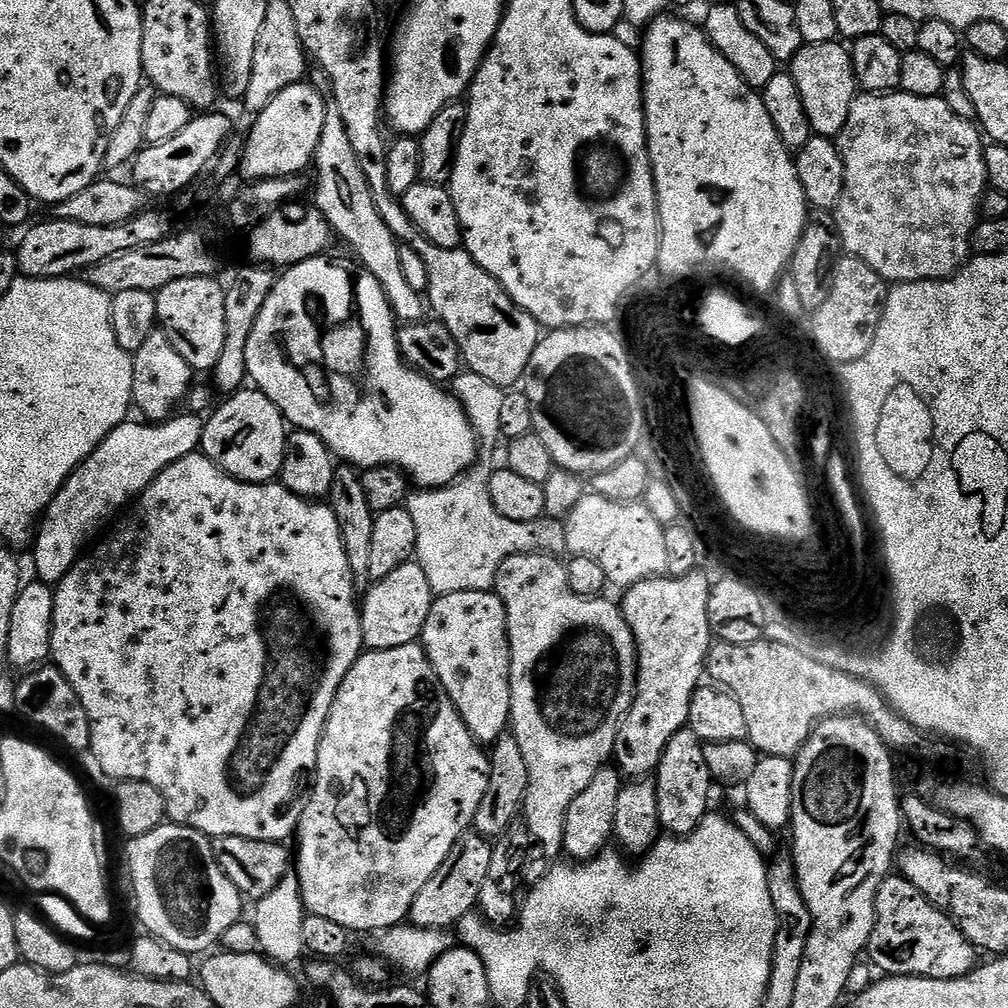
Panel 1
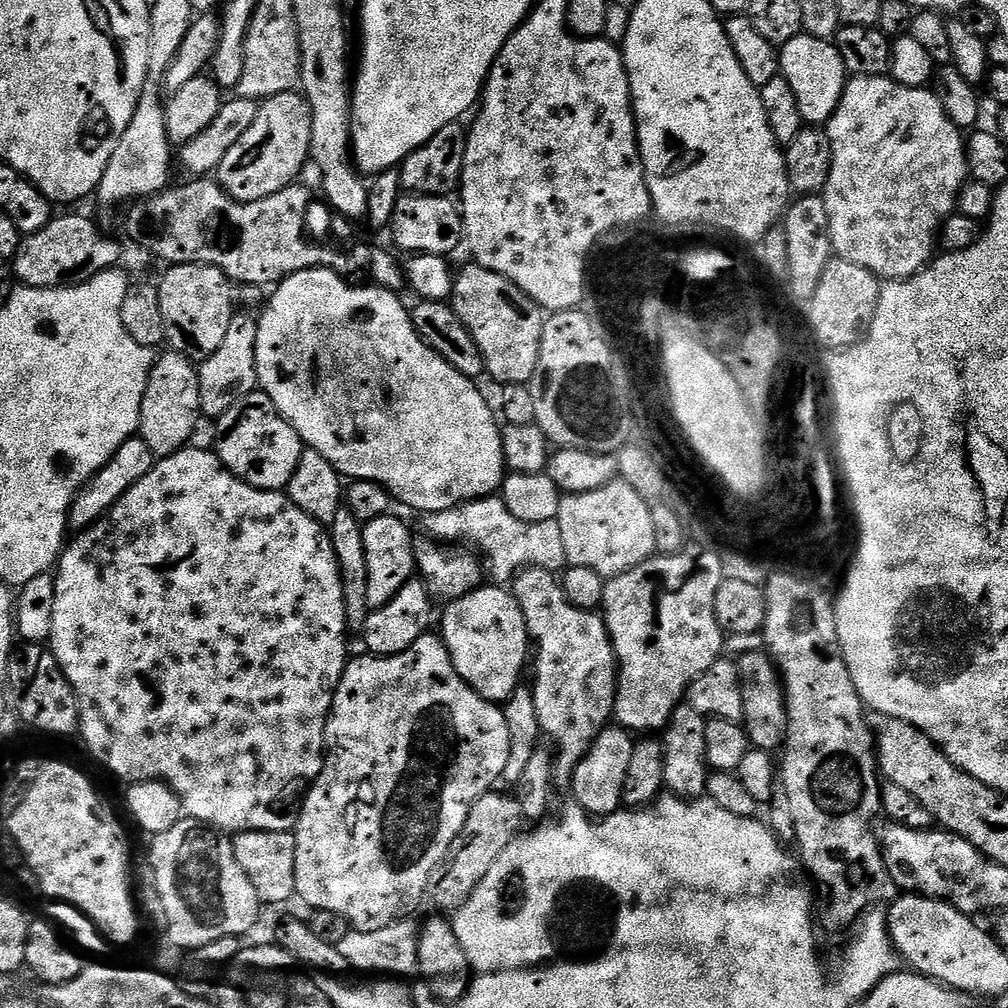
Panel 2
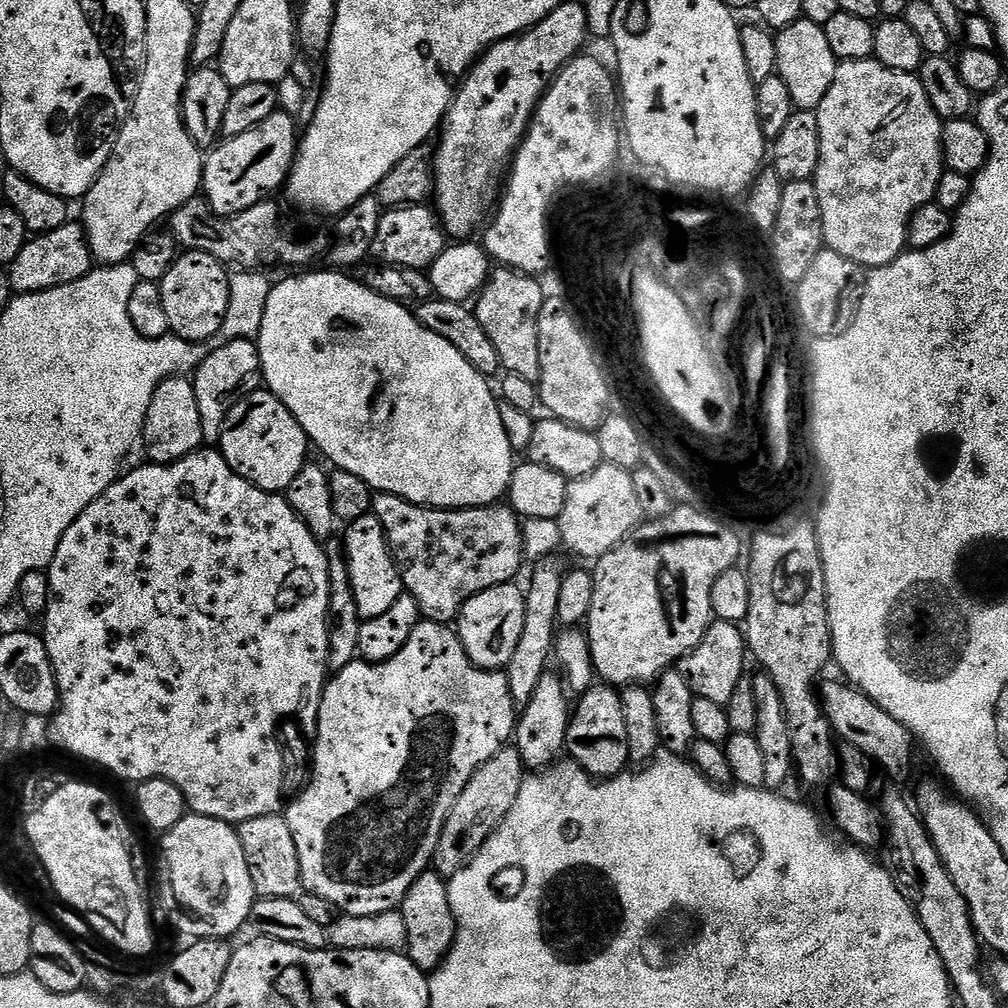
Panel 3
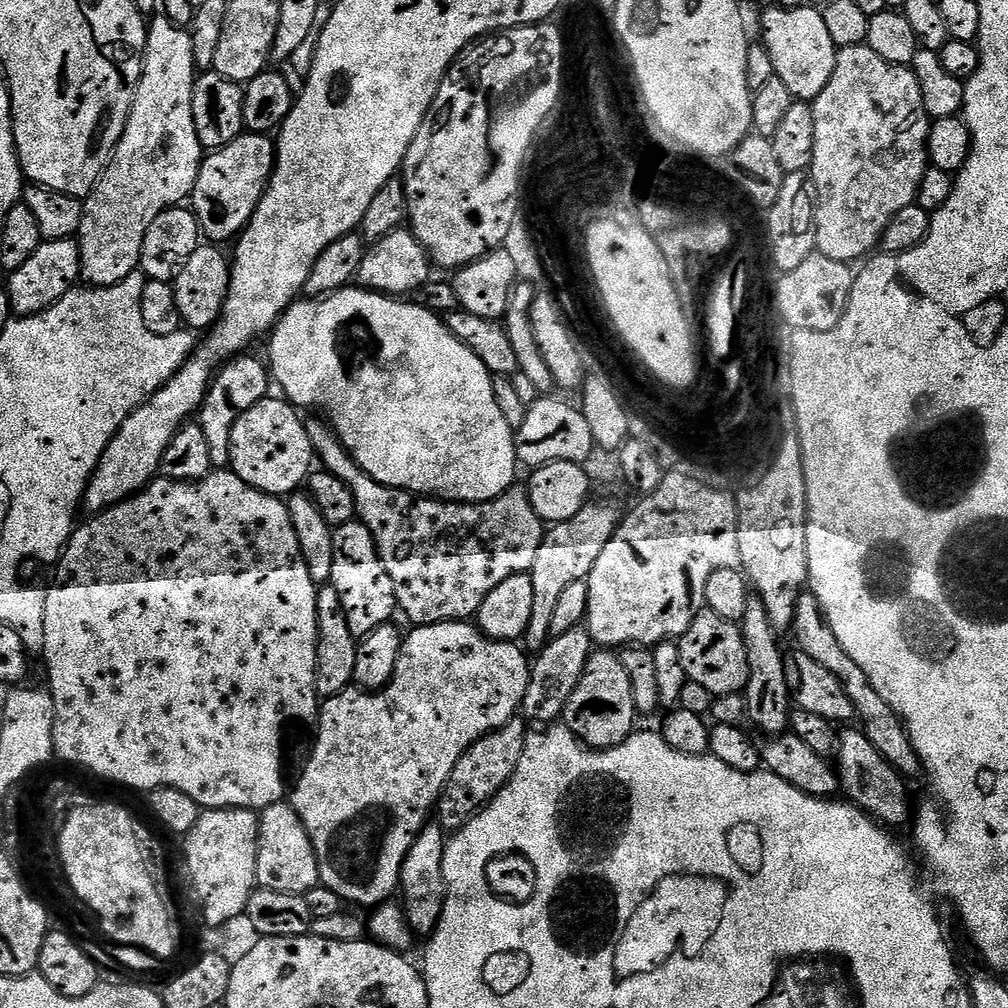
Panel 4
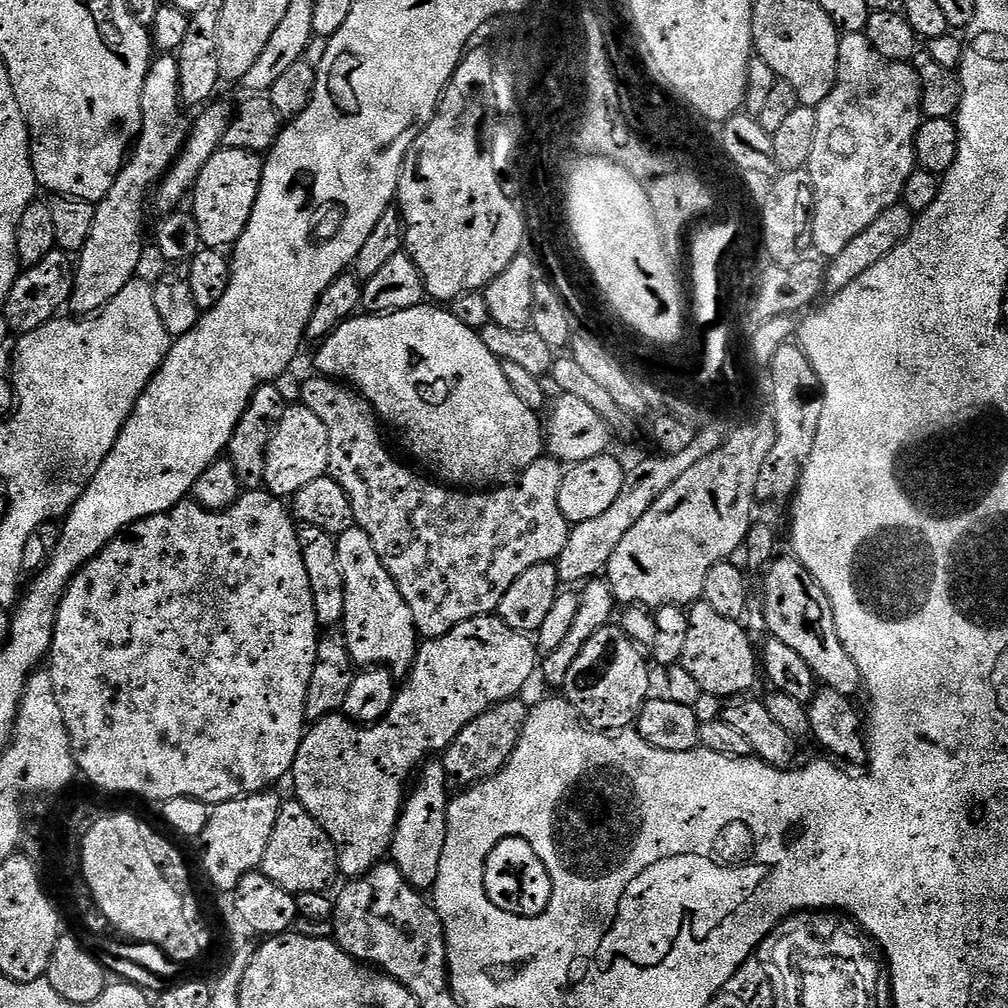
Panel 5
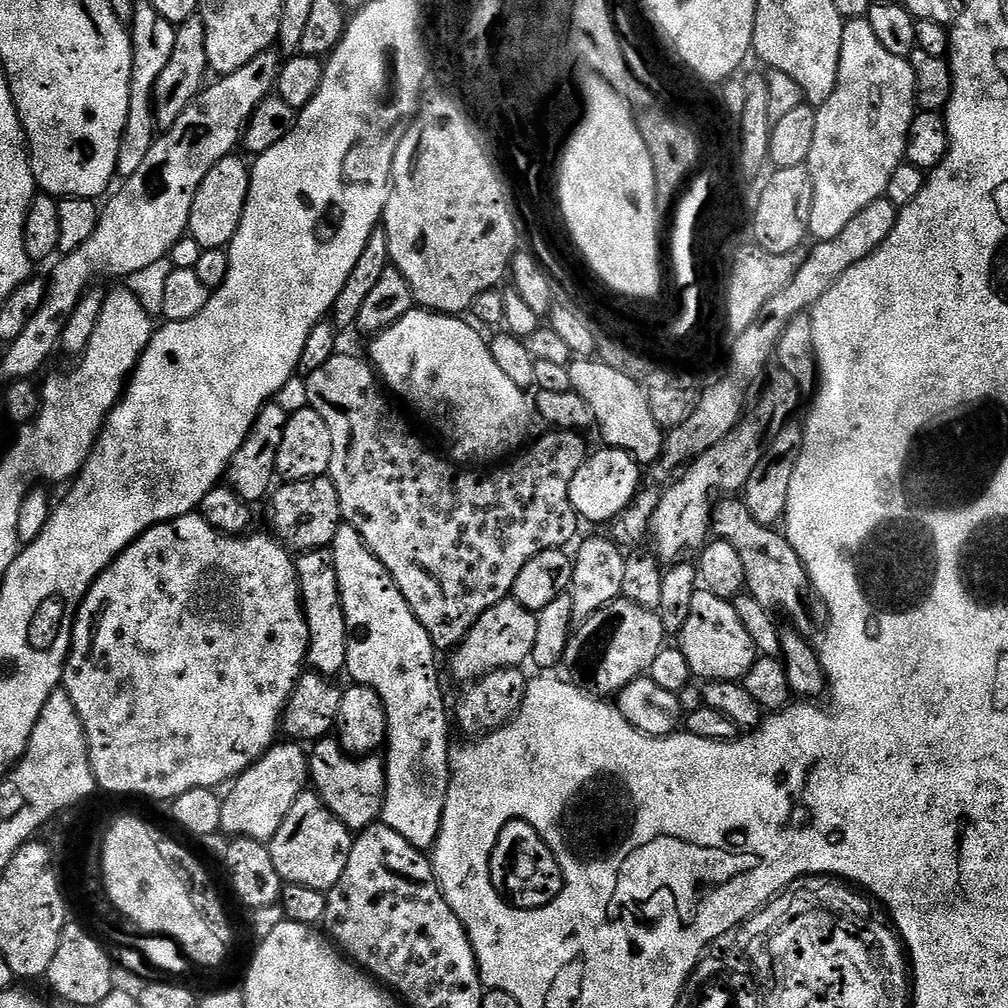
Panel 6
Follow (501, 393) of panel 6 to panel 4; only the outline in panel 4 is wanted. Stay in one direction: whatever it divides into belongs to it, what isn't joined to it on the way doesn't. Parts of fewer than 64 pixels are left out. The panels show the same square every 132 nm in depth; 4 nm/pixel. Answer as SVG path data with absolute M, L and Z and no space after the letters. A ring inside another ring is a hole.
M349 286L343 288L341 292L334 292L325 295L323 298L304 298L299 302L292 305L283 316L280 317L280 321L276 323L275 328L270 333L270 341L272 340L272 360L270 359L270 376L273 381L276 380L280 383L280 388L283 395L286 397L289 404L295 406L297 409L305 410L304 408L321 408L323 419L327 421L336 437L342 442L342 446L351 456L354 458L354 462L359 468L366 474L370 474L370 478L374 478L378 482L382 482L386 486L391 488L400 488L403 492L415 492L418 496L426 496L429 498L435 498L438 500L450 500L457 504L487 504L494 498L498 498L502 493L507 492L509 488L513 487L517 483L516 480L516 468L518 469L518 461L516 459L516 437L514 435L514 429L506 422L506 418L502 418L502 410L498 410L498 402L496 401L496 395L494 394L493 375L486 370L486 366L478 358L478 354L474 354L474 350L470 350L461 340L454 338L454 334L447 326L447 323L437 313L431 309L416 304L404 304L403 299L393 298L387 294L381 294L378 292L370 292L359 286Z

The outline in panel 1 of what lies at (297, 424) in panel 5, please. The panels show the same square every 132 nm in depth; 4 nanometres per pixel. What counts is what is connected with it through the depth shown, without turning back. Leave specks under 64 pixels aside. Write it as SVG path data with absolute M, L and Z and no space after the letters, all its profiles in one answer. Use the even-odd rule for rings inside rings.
M252 386L231 393L225 400L228 401L204 420L204 433L200 435L203 455L236 480L247 484L273 483L282 470L290 435L284 416L266 394Z

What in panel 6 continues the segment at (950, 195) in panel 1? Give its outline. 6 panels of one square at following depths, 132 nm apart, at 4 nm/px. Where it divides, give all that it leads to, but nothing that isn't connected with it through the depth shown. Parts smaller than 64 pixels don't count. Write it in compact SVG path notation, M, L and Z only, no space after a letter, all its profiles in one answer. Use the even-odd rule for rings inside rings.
M867 18L847 21L842 30L842 54L840 55L840 65L838 66L838 82L834 86L834 94L830 94L830 98L826 98L826 102L816 108L814 142L810 146L810 154L808 155L808 163L806 165L814 186L814 206L810 206L810 226L808 227L808 235L813 241L819 242L829 240L830 238L838 238L838 234L842 234L842 229L860 211L866 210L866 206L870 206L870 202L881 199L887 193L890 186L890 177L894 174L894 170L898 170L898 166L905 163L904 151L906 150L906 142L910 134L912 119L916 117L917 111L916 79L914 78L914 70L911 63L905 57L898 54L890 54L890 50L886 50L886 46L882 46L882 42L878 42L878 37L874 35L874 29L870 26Z

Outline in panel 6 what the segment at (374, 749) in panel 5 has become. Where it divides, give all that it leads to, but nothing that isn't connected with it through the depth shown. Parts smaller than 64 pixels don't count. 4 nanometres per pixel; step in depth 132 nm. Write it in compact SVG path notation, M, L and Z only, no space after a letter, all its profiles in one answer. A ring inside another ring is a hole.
M511 598L490 606L490 610L486 610L486 614L474 622L459 648L451 653L453 678L475 682L499 668L520 668L523 660L531 657L534 638L538 638L536 618L537 613L526 610L526 606ZM335 738L317 740L310 748L308 775L311 787L322 798L324 805L353 833L359 834L381 819L386 794L386 774L384 773L384 760L379 755L373 754L357 758L348 755L341 748L340 741Z

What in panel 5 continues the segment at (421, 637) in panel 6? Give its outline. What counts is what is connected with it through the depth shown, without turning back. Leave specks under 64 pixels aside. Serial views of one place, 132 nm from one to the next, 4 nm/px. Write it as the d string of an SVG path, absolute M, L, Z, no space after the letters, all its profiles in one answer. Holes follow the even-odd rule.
M353 526L341 532L336 537L336 549L346 594L342 635L353 665L383 666L397 678L407 677L416 660L418 633L406 598L398 594L398 586L382 566L374 542L360 528ZM436 758L429 759L419 769L407 793L404 807L400 809L400 821L392 836L390 860L403 874L404 880L417 890L431 890L436 887L438 866L442 866L442 846L446 846L450 799L448 788L450 789L450 781L444 773L443 763Z

